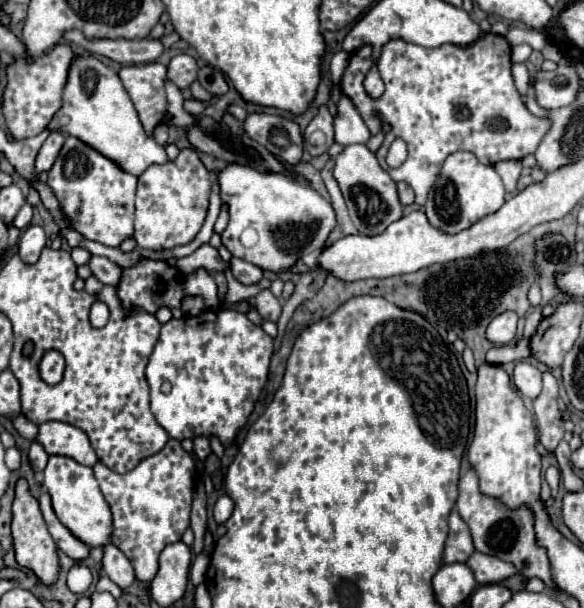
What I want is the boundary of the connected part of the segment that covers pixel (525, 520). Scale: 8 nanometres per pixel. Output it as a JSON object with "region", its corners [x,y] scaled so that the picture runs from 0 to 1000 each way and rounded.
{"region":[[[805,771],[788,788],[784,801],[788,801],[788,817],[784,817],[781,834],[788,840],[788,850],[805,867],[815,906],[832,910],[832,913],[846,913],[846,916],[853,916],[860,923],[880,926],[897,949],[921,949],[921,952],[932,956],[932,962],[942,972],[949,972],[952,962],[949,962],[949,952],[945,952],[945,939],[942,939],[942,923],[938,923],[935,903],[918,893],[911,837],[901,834],[901,831],[873,837],[860,824],[822,811],[822,804],[818,804],[818,781],[815,781],[812,771]]]}

